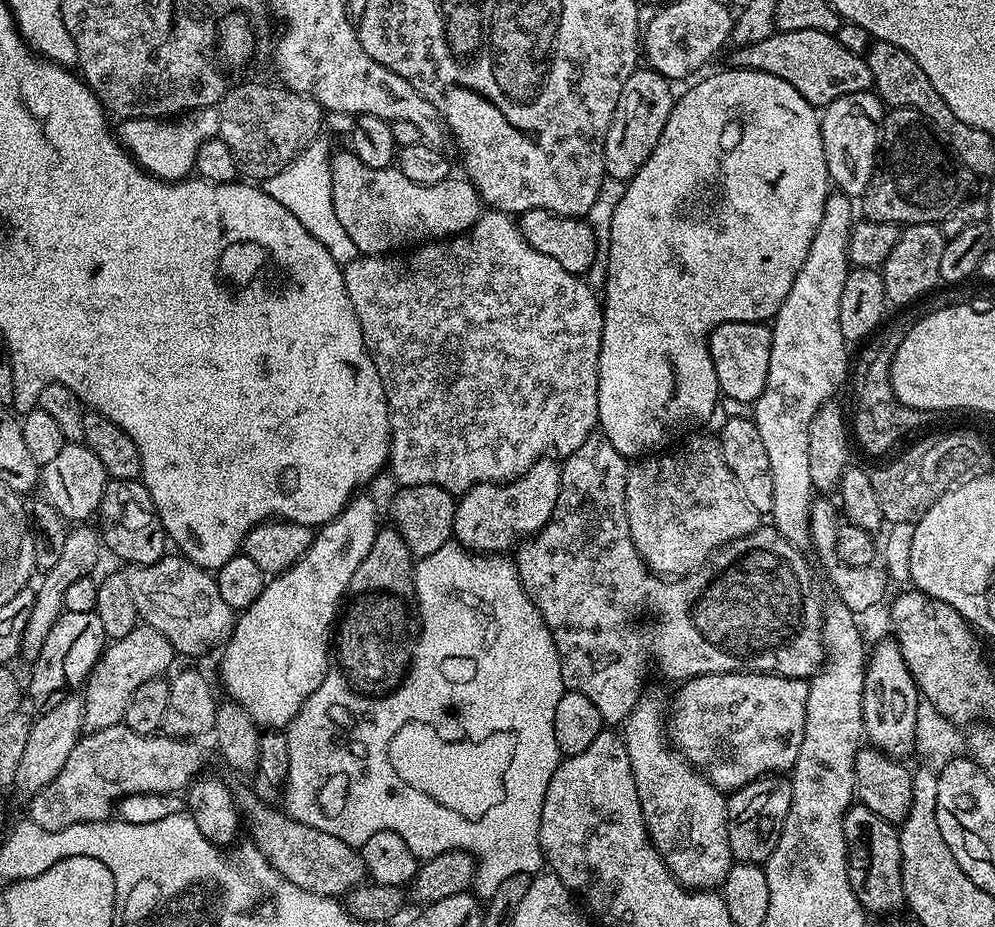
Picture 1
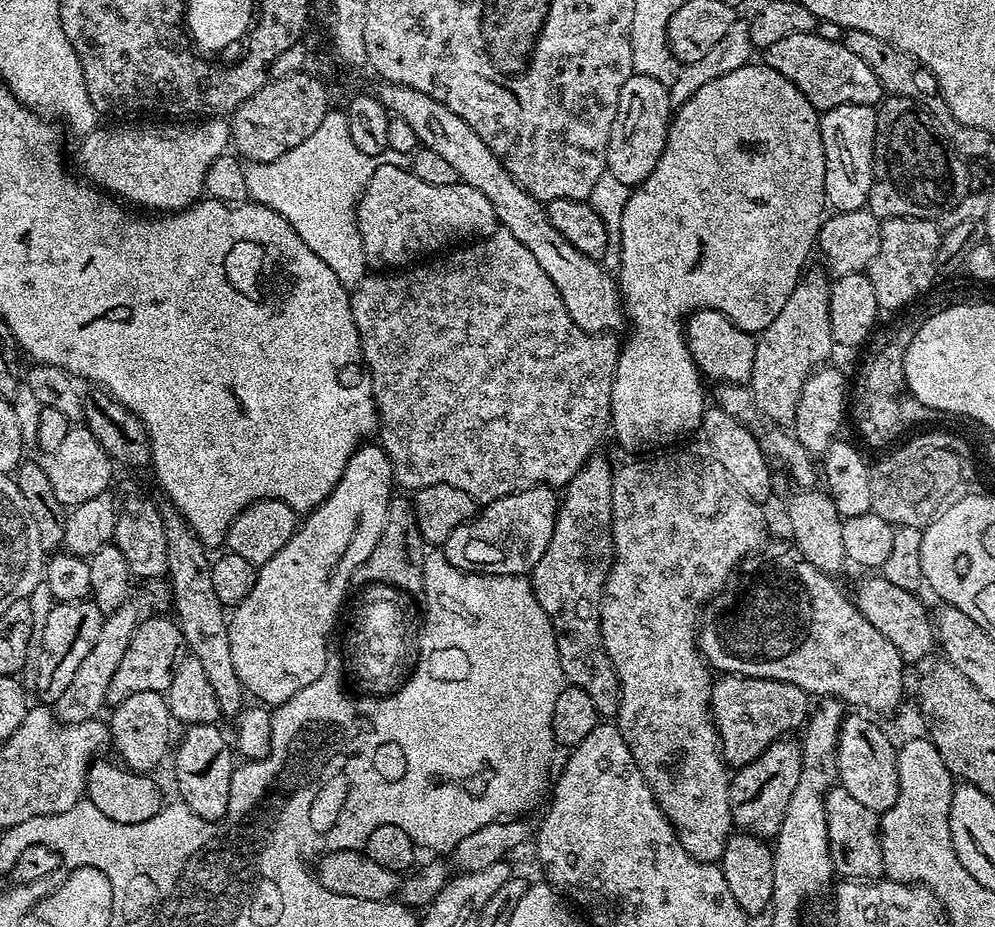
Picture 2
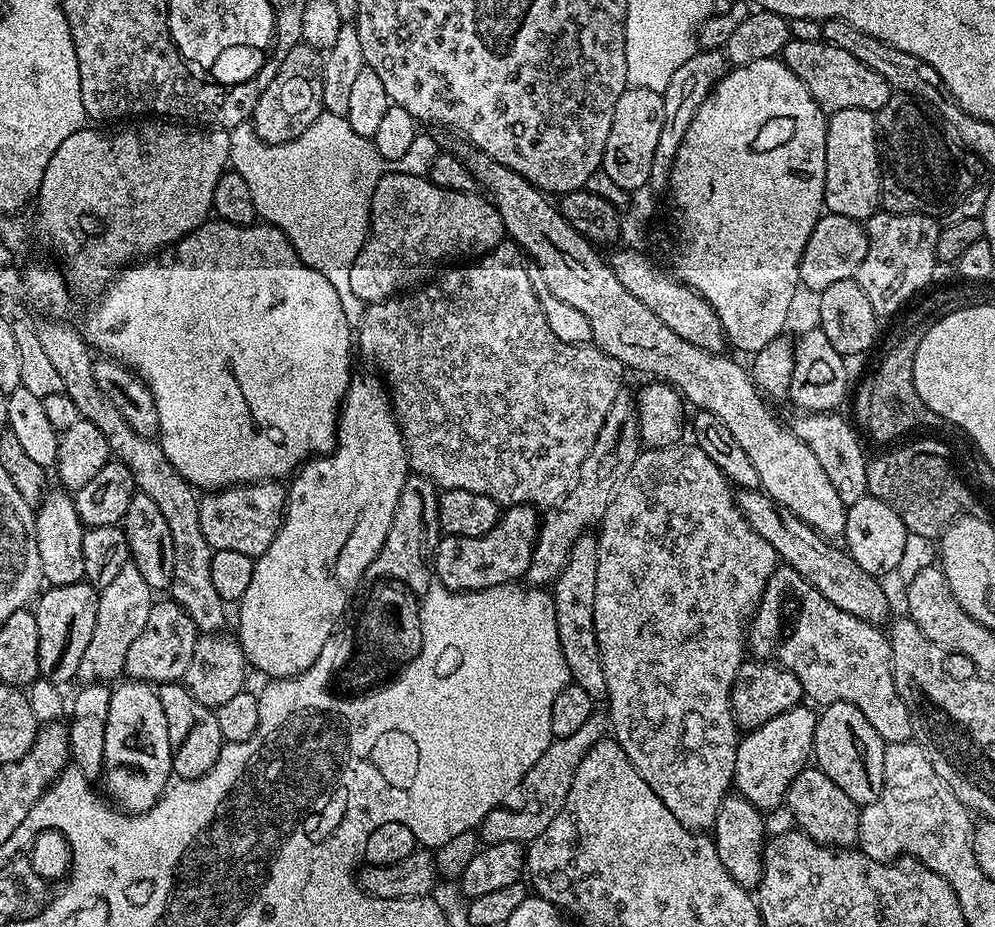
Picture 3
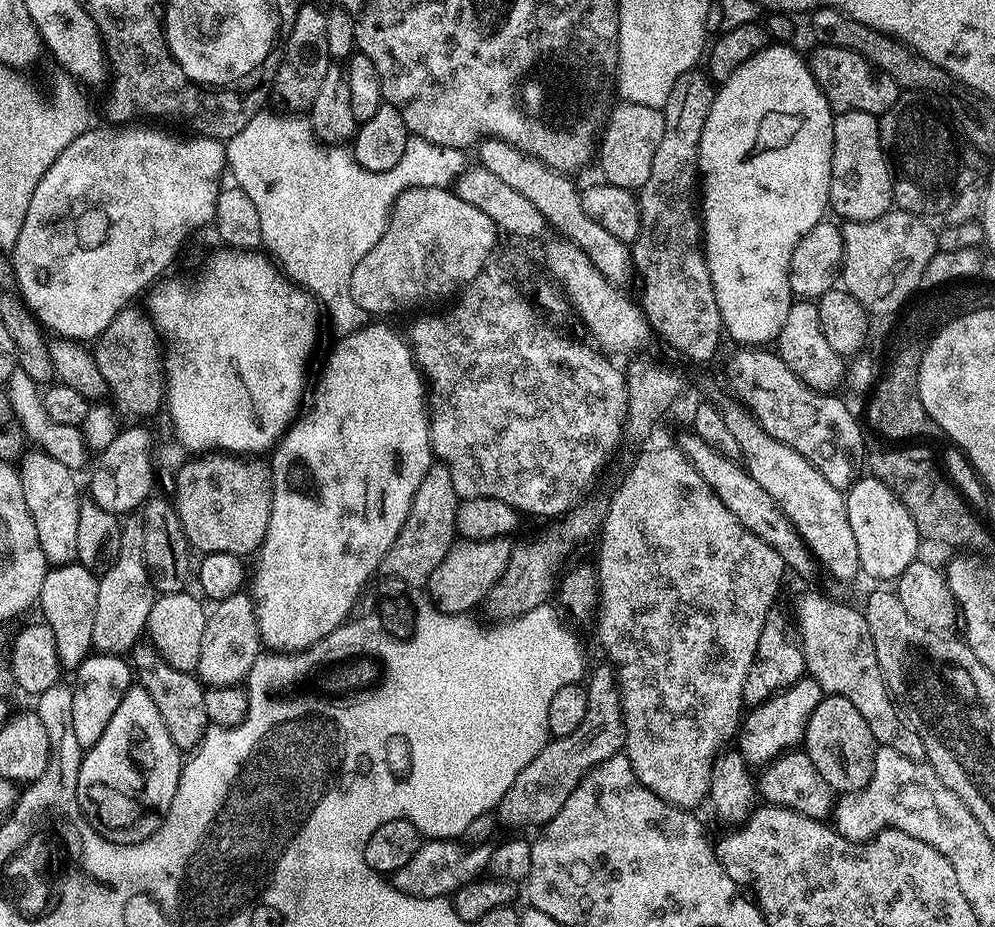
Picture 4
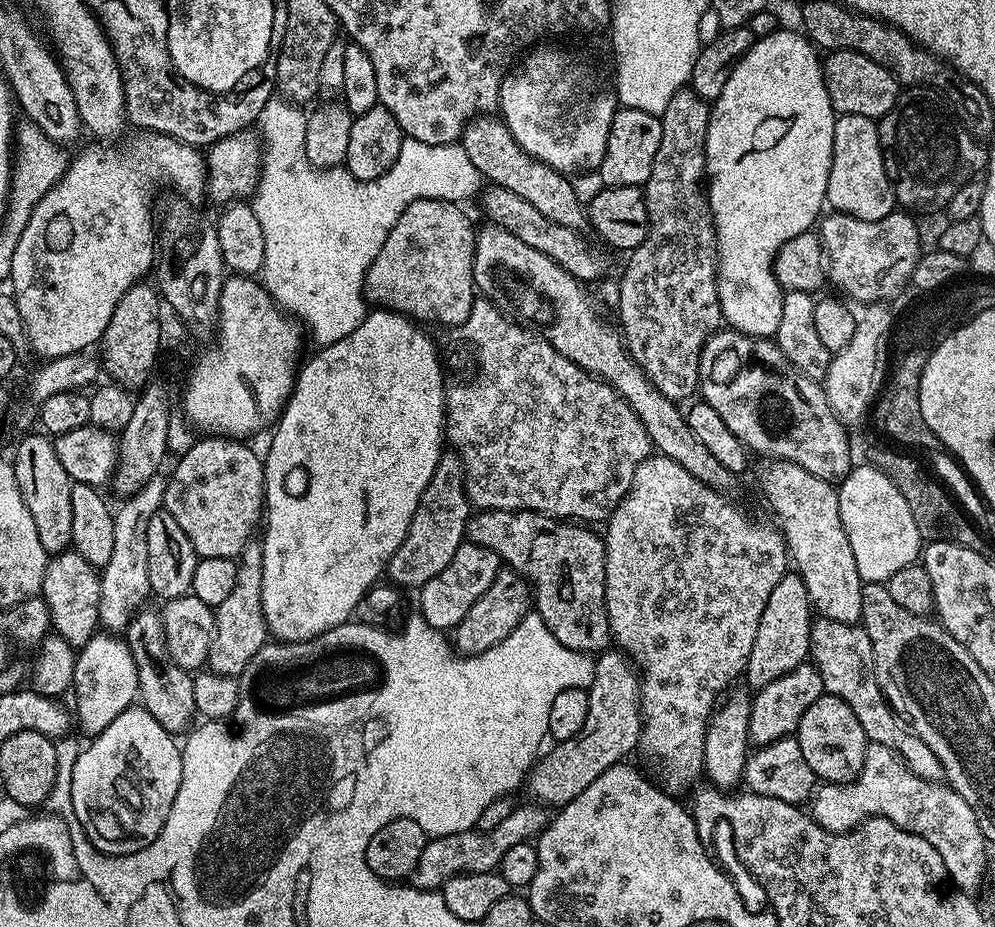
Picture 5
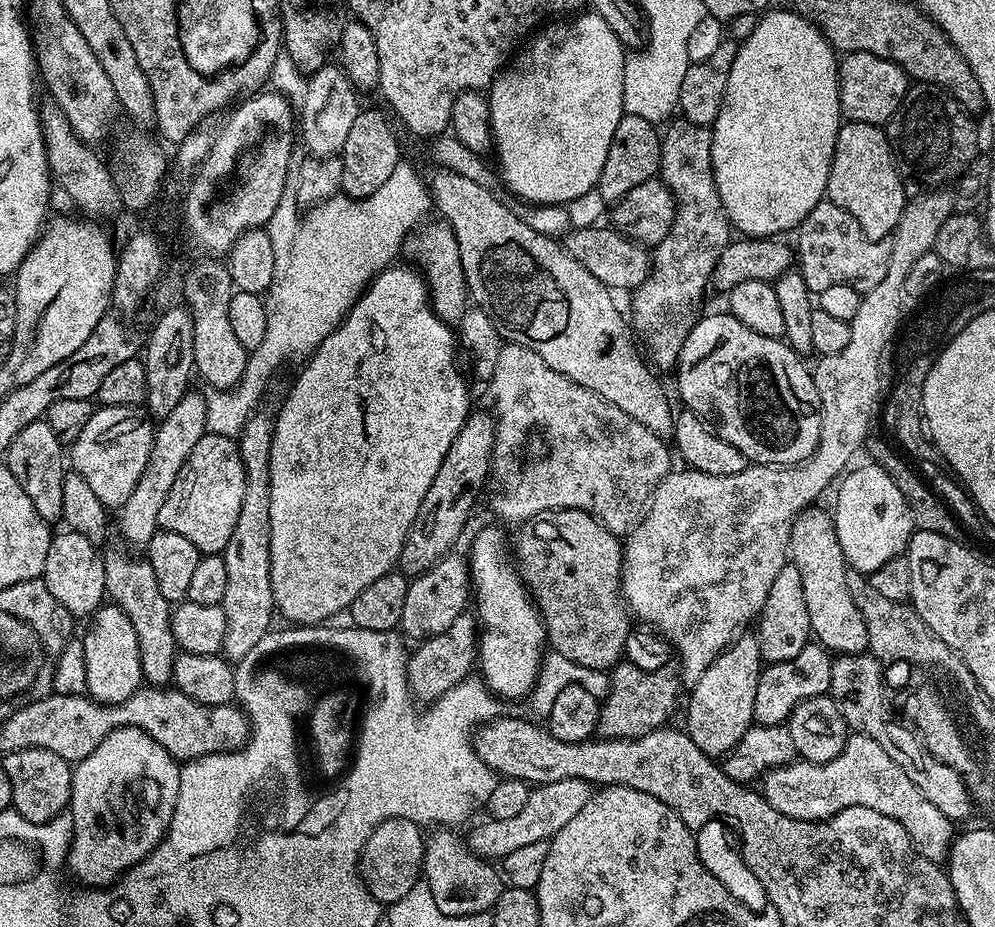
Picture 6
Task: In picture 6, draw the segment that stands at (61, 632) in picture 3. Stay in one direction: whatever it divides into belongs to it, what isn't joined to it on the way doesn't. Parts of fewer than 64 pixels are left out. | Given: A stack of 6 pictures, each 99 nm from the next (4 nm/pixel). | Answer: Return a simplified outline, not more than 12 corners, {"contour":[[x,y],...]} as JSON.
{"contour":[[61,530],[42,579],[73,617],[105,603],[101,549]]}

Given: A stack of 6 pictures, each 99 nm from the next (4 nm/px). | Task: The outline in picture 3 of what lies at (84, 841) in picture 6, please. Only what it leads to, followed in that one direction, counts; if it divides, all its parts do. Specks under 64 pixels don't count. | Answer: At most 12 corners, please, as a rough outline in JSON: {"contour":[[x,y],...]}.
{"contour":[[112,688],[102,784],[149,812],[172,775],[156,688]]}

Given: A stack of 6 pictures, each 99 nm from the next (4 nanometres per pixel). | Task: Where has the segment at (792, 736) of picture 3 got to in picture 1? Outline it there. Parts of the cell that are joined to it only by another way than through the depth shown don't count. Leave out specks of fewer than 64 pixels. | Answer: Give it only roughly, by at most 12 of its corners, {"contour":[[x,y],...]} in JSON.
{"contour":[[759,776],[727,797],[733,861],[774,854],[791,779]]}

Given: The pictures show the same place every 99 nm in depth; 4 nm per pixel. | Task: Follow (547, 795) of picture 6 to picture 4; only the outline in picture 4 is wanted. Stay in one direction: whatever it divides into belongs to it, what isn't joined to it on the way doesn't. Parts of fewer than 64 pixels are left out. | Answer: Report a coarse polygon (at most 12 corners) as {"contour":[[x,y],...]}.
{"contour":[[425,839],[391,873],[402,894],[451,897],[492,862],[493,845],[468,849]]}

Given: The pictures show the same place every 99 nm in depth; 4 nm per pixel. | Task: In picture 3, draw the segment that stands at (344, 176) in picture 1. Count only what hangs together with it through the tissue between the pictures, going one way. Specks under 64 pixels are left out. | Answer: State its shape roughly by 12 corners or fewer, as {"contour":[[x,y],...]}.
{"contour":[[385,171],[350,290],[365,305],[506,236],[487,195]]}

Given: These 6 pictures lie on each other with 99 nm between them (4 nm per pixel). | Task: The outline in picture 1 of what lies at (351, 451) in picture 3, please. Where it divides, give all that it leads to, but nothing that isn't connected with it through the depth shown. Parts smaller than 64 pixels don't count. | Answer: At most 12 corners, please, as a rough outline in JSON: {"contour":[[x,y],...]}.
{"contour":[[357,494],[235,617],[220,680],[264,730],[322,686],[378,531]]}

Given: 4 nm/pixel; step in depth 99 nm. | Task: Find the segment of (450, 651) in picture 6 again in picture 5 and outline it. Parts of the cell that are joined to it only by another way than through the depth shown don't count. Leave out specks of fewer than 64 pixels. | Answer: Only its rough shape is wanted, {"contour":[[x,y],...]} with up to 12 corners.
{"contour":[[501,567],[454,629],[476,656],[502,642],[534,604],[529,581]]}

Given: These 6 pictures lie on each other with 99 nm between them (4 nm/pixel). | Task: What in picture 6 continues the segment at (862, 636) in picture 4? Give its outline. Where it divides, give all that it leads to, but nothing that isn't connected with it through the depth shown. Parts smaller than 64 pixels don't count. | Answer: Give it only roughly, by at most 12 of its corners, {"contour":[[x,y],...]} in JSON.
{"contour":[[871,654],[837,655],[830,695],[853,733],[874,738],[953,822],[974,801],[892,717]]}

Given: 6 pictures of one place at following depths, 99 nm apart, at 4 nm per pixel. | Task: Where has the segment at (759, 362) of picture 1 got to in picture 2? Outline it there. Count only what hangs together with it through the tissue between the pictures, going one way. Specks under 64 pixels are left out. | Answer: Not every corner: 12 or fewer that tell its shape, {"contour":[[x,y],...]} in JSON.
{"contour":[[718,310],[687,317],[684,339],[709,381],[747,385],[756,336]]}

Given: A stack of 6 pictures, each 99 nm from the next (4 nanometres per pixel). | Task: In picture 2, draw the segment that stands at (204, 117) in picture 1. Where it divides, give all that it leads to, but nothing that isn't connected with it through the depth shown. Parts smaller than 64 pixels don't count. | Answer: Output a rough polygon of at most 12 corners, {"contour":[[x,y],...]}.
{"contour":[[229,121],[95,128],[79,175],[171,214],[204,192]]}

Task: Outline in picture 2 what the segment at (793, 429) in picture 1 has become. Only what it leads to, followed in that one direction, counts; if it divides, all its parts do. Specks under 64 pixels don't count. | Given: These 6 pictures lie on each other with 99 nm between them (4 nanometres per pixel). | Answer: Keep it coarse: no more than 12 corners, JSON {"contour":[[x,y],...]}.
{"contour":[[805,271],[756,336],[759,415],[796,419],[808,377],[834,351],[830,280]]}

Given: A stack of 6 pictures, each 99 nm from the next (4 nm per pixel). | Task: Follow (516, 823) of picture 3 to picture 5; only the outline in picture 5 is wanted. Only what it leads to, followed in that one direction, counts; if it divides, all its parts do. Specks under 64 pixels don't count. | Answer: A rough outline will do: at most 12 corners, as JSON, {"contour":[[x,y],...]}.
{"contour":[[599,653],[586,726],[526,777],[559,810],[640,747],[640,672]]}

